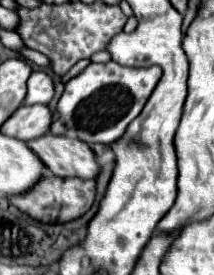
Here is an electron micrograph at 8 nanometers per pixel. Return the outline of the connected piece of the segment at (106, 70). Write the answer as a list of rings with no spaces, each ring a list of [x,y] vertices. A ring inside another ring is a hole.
[[[118,62],[88,64],[78,76],[66,82],[66,90],[58,102],[58,114],[66,120],[66,136],[84,140],[88,144],[102,142],[112,144],[124,134],[126,126],[142,112],[154,86],[158,84],[162,70],[158,66],[150,68],[130,68]]]

